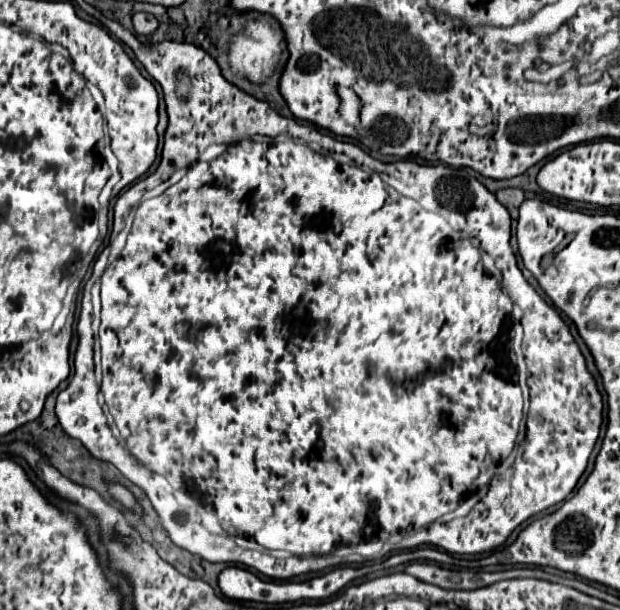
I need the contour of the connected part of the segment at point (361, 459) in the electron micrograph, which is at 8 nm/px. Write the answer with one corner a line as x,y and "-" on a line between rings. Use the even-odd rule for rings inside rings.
102,17
102,25
104,25
104,27
106,27
106,29
108,29
108,31
110,31
110,33
112,33
112,35
114,35
114,37
118,37
118,39
120,39
120,41
122,41
122,43
126,43
126,45
128,45
128,47
130,47
130,49
132,49
132,51
134,51
134,55
136,55
136,57
138,57
138,61
140,61
140,63
142,63
142,65
144,65
144,69
146,69
146,71
148,71
148,75
150,75
150,77
152,77
152,79
156,79
156,81
158,81
158,83
160,83
160,87
162,87
162,93
164,93
164,101
166,101
166,109
168,109
168,117
170,117
170,123
168,123
168,129
166,129
166,135
164,135
164,149
162,149
162,161
160,161
160,167
158,167
158,169
156,169
156,173
154,173
154,175
150,175
150,177
148,177
148,179
144,179
144,181
138,181
138,183
136,183
136,185
134,185
134,187
130,187
130,189
128,189
128,191
126,191
126,193
124,193
124,195
122,195
122,197
120,197
120,199
118,199
118,201
116,201
116,205
114,205
114,227
112,227
112,231
114,231
114,233
120,233
120,231
122,231
122,221
124,221
124,217
126,217
126,215
128,215
128,211
130,211
130,210
131,210
131,209
132,209
132,207
133,207
133,206
134,206
134,205
135,205
135,203
136,203
136,201
138,201
138,197
142,197
142,195
144,195
144,189
146,189
146,191
148,191
148,189
152,189
152,187
155,187
155,188
153,188
153,189
152,189
152,190
151,190
151,191
148,191
148,192
147,192
147,197
148,197
148,198
152,198
152,197
154,197
154,199
148,199
148,201
142,201
142,203
140,203
140,207
138,207
138,209
136,209
136,217
134,217
134,212
133,212
133,209
132,209
132,210
131,210
131,212
130,212
130,213
129,213
129,215
128,215
128,216
127,216
127,218
126,218
126,219
125,219
125,227
124,227
124,229
123,229
123,230
125,230
125,231
126,231
126,230
127,230
127,232
129,232
129,231
130,231
130,235
128,235
128,241
126,241
126,247
124,247
124,249
122,249
122,253
120,253
120,257
118,257
118,259
116,259
116,261
112,261
112,263
110,263
110,267
108,267
108,261
95,261
95,262
96,262
96,263
95,263
95,264
94,264
94,266
93,266
93,272
92,272
92,275
91,275
91,277
90,277
90,279
89,279
89,280
88,280
88,281
87,281
87,283
86,283
86,284
85,284
85,286
84,286
84,289
83,289
83,298
82,298
82,302
81,302
81,312
80,312
80,315
79,315
79,320
78,320
78,323
77,323
77,329
76,329
76,333
77,333
77,334
78,334
78,337
80,337
80,343
78,343
78,351
76,351
76,357
74,357
74,377
72,377
72,381
70,381
70,383
68,383
68,385
66,385
66,389
62,389
62,391
60,391
60,393
58,393
58,399
56,399
56,415
58,415
58,421
60,421
60,425
62,425
62,429
64,429
64,431
66,431
66,433
68,433
68,435
70,435
70,437
74,437
74,439
78,439
78,441
80,441
80,443
82,443
82,445
84,445
84,447
86,447
86,449
88,449
88,451
90,451
90,453
92,453
92,455
94,455
94,457
96,457
96,459
102,459
102,461
108,461
108,463
112,463
112,465
114,465
114,467
116,467
116,469
118,469
118,471
120,471
120,473
122,473
122,475
124,475
124,477
126,477
126,479
130,479
130,481
132,481
132,483
134,483
134,485
138,485
138,487
142,487
142,489
144,489
144,491
146,491
146,496
147,496
147,497
148,497
148,499
150,499
150,503
152,503
152,505
154,505
154,509
155,509
155,510
156,510
156,513
158,513
158,515
160,515
160,519
162,519
162,525
164,525
164,529
166,529
166,531
168,531
168,535
170,535
170,539
172,539
172,541
174,541
174,543
176,543
176,545
178,545
178,547
182,547
182,549
186,549
186,551
190,551
190,553
194,553
194,555
198,555
198,557
202,557
202,559
206,559
206,561
210,561
210,563
240,563
240,565
246,565
246,567
252,567
252,569
256,569
256,571
260,571
260,573
262,573
262,575
266,575
266,577
268,577
268,578
270,578
270,579
272,579
272,580
289,580
289,579
291,579
291,578
293,578
293,577
294,577
294,575
300,575
300,573
308,573
308,571
322,571
322,569
326,569
326,567
334,567
334,565
347,565
347,564
352,564
352,563
354,563
354,564
356,564
356,563
358,563
358,564
363,564
363,563
366,563
366,562
370,562
370,561
376,561
376,560
381,560
381,559
382,559
382,558
384,558
384,557
385,557
385,556
387,556
387,555
389,555
389,554
391,554
391,553
393,553
393,552
395,552
395,551
397,551
397,550
409,550
409,549
413,549
413,548
417,548
417,547
419,547
419,546
422,546
422,545
436,545
436,547
440,547
440,549
444,549
444,551
448,551
448,553
458,553
458,555
468,555
468,553
486,553
486,551
492,551
492,549
496,549
496,547
500,547
500,545
502,545
502,543
504,543
504,541
506,541
506,539
508,539
508,537
510,537
510,533
512,533
512,531
514,531
514,529
516,529
516,527
518,527
518,525
520,525
520,523
524,523
524,521
526,521
526,519
530,519
530,517
534,517
534,515
536,515
536,513
540,513
540,511
544,511
544,509
548,509
548,507
552,507
552,505
558,505
558,503
560,503
560,501
564,501
564,499
566,499
566,497
568,497
568,495
570,495
570,493
572,493
572,489
574,489
574,487
576,487
576,483
578,483
578,479
580,479
580,475
582,475
582,473
584,473
584,469
586,469
586,465
588,465
588,459
590,459
590,453
592,453
592,449
594,449
594,445
596,445
596,441
598,441
598,435
600,435
600,425
602,425
602,409
604,409
604,405
602,405
602,395
600,395
600,391
598,391
598,387
596,387
596,381
594,381
594,377
592,377
592,375
590,375
590,371
588,371
588,369
586,369
586,361
584,361
584,357
582,357
582,353
580,353
580,349
578,349
578,345
576,345
576,341
574,341
574,337
572,337
572,333
570,333
570,329
568,329
568,325
566,325
566,323
564,323
564,319
562,319
562,317
560,317
560,313
558,313
558,311
556,311
556,309
554,309
554,307
552,307
552,305
550,305
550,303
546,303
546,301
544,301
544,299
542,299
542,297
540,297
540,295
538,295
538,293
536,293
536,291
534,291
534,289
532,289
532,287
530,287
530,285
528,285
528,281
526,281
526,279
524,279
524,275
522,275
522,271
520,271
520,269
518,269
518,265
516,265
516,257
514,257
514,253
512,253
512,247
510,247
510,215
508,215
508,209
506,209
506,207
504,207
504,205
502,205
502,203
500,203
500,201
498,201
498,199
496,199
496,195
495,195
495,194
494,194
494,193
491,193
491,192
490,192
490,191
488,191
488,189
486,189
486,187
484,187
484,185
482,185
482,183
480,183
480,181
478,181
478,179
476,179
476,177
472,177
472,175
468,175
468,173
466,173
466,169
454,169
454,167
448,167
448,165
443,165
443,164
435,164
435,165
432,165
432,164
427,164
427,165
426,165
426,164
420,164
420,163
418,163
418,162
416,162
416,161
415,161
415,160
412,160
412,159
403,159
403,160
407,160
407,161
403,161
403,160
401,160
401,161
397,161
397,162
391,162
391,163
385,163
385,162
381,162
381,161
379,161
379,160
378,160
378,159
377,159
377,161
376,161
376,159
372,159
372,157
370,157
370,155
366,155
366,153
364,153
364,151
362,151
362,149
360,149
360,147
358,147
358,145
352,145
352,143
342,143
342,141
338,141
338,140
337,140
337,139
335,139
335,138
332,138
332,137
331,137
331,136
330,136
330,135
327,135
327,134
324,134
324,133
322,133
322,132
320,132
320,131
319,131
319,130
318,130
318,129
317,129
317,128
316,128
316,127
315,127
315,126
312,126
312,125
300,125
300,123
296,123
296,121
294,121
294,119
284,119
284,117
280,117
280,115
278,115
278,113
276,113
276,111
274,111
274,109
270,109
270,107
268,107
268,103
266,103
266,101
258,101
258,99
254,99
254,97
250,97
250,95
246,95
246,93
242,93
242,91
240,91
240,89
238,89
238,87
236,87
236,85
232,85
232,83
228,83
228,81
226,81
226,79
224,79
224,77
222,77
222,73
220,73
220,67
218,67
218,63
216,63
216,61
214,61
214,59
212,59
212,57
210,57
210,55
208,55
208,53
206,53
206,51
204,51
204,49
200,49
200,47
196,47
196,45
190,45
190,43
174,43
174,41
162,41
162,43
158,43
158,45
146,45
146,43
140,43
140,41
138,41
138,39
136,39
136,37
134,37
134,35
132,35
132,33
130,33
130,31
128,31
128,29
124,29
124,27
122,27
122,25
120,25
120,23
118,23
118,21
112,21
112,19
106,19
106,17
-
278,135
284,135
284,136
286,136
286,137
288,137
288,138
289,138
289,139
286,139
286,141
280,141
280,143
278,143
-
212,143
226,143
226,145
228,145
228,149
226,149
226,151
224,151
224,155
220,155
220,157
218,157
218,159
214,159
214,161
210,161
210,163
200,163
200,161
198,161
198,155
200,155
200,153
202,153
202,151
204,151
204,149
206,149
206,147
208,147
208,145
212,145
-
346,155
348,155
348,157
354,157
354,155
360,155
360,157
356,157
356,161
354,161
354,163
356,163
356,165
350,165
350,163
349,163
349,162
348,162
348,161
347,161
347,156
346,156
-
192,165
194,165
194,169
190,169
190,171
192,171
192,173
194,173
194,175
198,175
198,181
190,181
190,179
192,179
192,175
186,175
186,177
184,177
184,176
185,176
185,174
186,174
186,173
187,173
187,169
182,169
182,167
192,167
-
100,278
101,278
101,306
102,306
102,308
101,308
101,323
100,323
100,333
98,333
98,339
100,339
100,349
101,349
101,359
102,359
102,365
101,365
101,366
102,366
102,371
103,371
103,377
102,377
102,393
103,393
103,395
104,395
104,399
106,399
106,403
108,403
108,407
110,407
110,412
109,412
109,409
108,409
108,407
107,407
107,405
106,405
106,403
105,403
105,401
104,401
104,399
101,399
101,397
100,397
100,395
101,395
101,389
100,389
100,385
99,385
99,383
98,383
98,381
97,381
97,379
96,379
96,376
95,376
95,364
94,364
94,359
93,359
93,349
94,349
94,339
93,339
93,332
92,332
92,327
91,327
91,325
92,325
92,321
93,321
93,315
92,315
92,303
91,303
91,300
92,300
92,295
91,295
91,289
92,289
92,286
93,286
93,285
94,285
94,284
95,284
95,282
96,282
96,281
97,281
97,279
100,279
-
517,319
522,319
522,325
524,325
524,341
522,341
522,351
524,351
524,361
526,361
526,383
528,383
528,389
530,389
530,408
529,408
529,409
528,409
528,413
527,413
527,414
526,414
526,418
528,418
528,419
526,419
526,437
524,437
524,443
522,443
522,442
520,442
520,443
519,443
519,444
517,444
517,445
516,445
516,440
517,440
517,436
518,436
518,433
519,433
519,427
520,427
520,423
521,423
521,420
522,420
522,418
523,418
523,397
522,397
522,391
521,391
521,389
520,389
520,387
518,387
518,383
516,383
516,369
514,369
514,367
512,367
512,361
514,361
514,351
512,351
512,347
510,347
510,339
508,339
508,331
509,331
509,330
511,330
511,328
512,328
512,326
513,326
513,324
514,324
514,323
513,323
513,320
517,320
-
486,487
488,487
488,491
486,491
486,493
484,493
484,495
482,495
482,497
480,497
480,499
478,499
478,503
476,503
476,504
475,504
475,505
474,505
474,507
473,507
473,509
472,509
472,511
470,511
470,512
469,512
469,511
467,511
467,506
465,506
465,505
466,505
466,503
467,503
467,502
466,502
466,499
468,499
468,497
470,497
470,495
472,495
472,493
482,493
482,491
484,491
484,489
486,489
-
336,547
338,547
338,555
332,555
332,557
330,557
330,559
326,559
326,561
318,561
318,560
317,560
317,559
318,559
318,555
328,555
328,553
332,553
332,551
334,551
334,549
336,549
-
266,549
286,549
286,551
290,551
290,553
292,553
292,555
296,555
296,557
302,557
302,555
308,555
308,557
312,557
312,555
314,555
314,557
317,557
317,559
316,559
316,560
314,560
314,561
294,561
294,559
274,559
274,557
270,557
270,555
266,555

